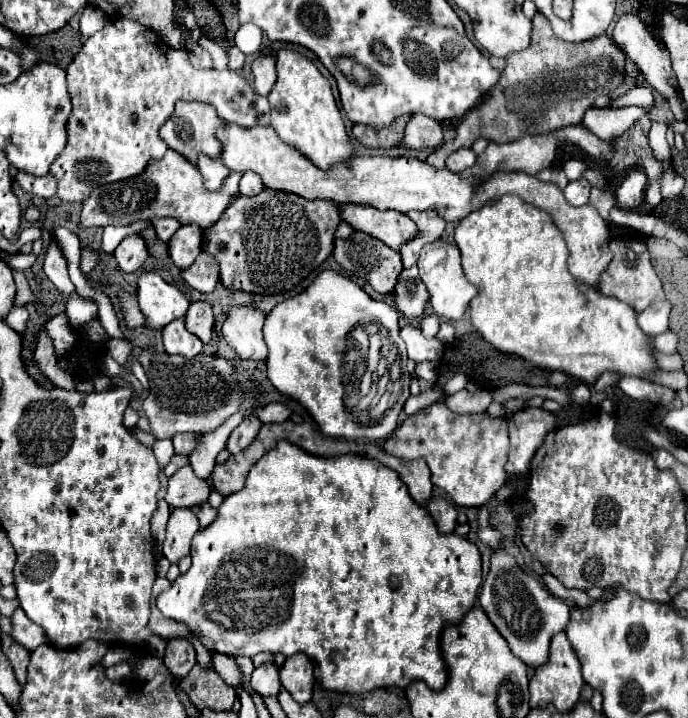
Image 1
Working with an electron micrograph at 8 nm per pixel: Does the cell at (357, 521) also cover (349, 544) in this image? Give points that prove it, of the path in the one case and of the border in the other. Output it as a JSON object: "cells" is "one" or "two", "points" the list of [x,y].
{"cells":"one","points":[[353,533]]}

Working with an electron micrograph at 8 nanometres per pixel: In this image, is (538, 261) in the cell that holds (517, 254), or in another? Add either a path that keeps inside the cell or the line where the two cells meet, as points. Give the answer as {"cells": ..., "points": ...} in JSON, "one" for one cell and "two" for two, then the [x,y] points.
{"cells":"one","points":[[529,250]]}

